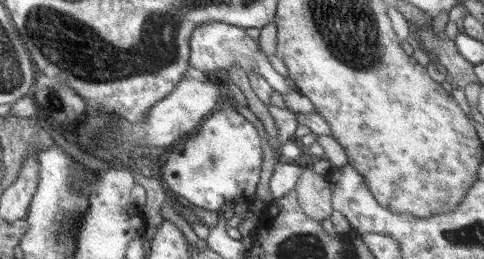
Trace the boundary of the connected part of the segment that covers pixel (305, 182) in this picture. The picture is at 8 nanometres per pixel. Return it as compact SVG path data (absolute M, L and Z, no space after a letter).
M312 167L301 171L294 190L305 213L314 221L326 221L333 214L330 186L326 176L314 172Z

